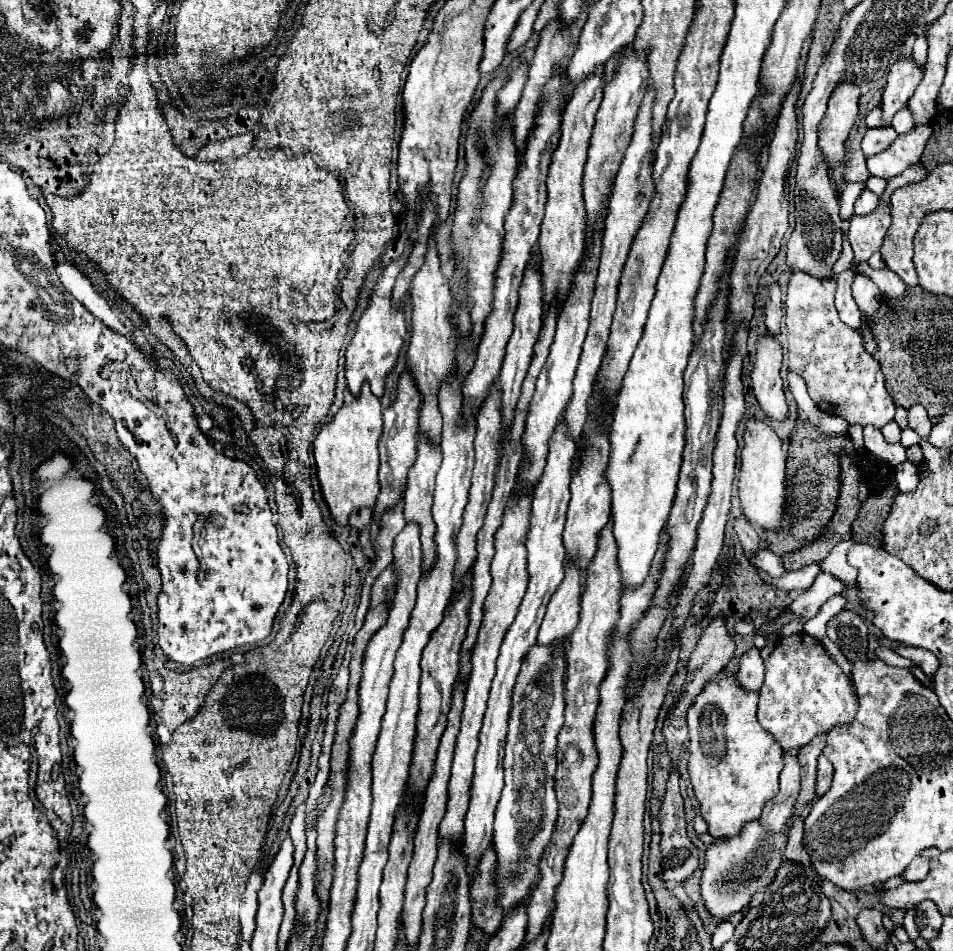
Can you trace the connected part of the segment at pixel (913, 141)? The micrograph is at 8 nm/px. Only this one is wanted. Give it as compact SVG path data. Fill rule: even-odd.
M929 124L918 125L914 131L902 133L896 137L892 147L888 147L880 155L872 155L868 159L868 171L870 175L878 175L884 179L892 179L900 175L904 169L920 161L920 155L924 151L924 145L928 141L928 135L932 134Z

